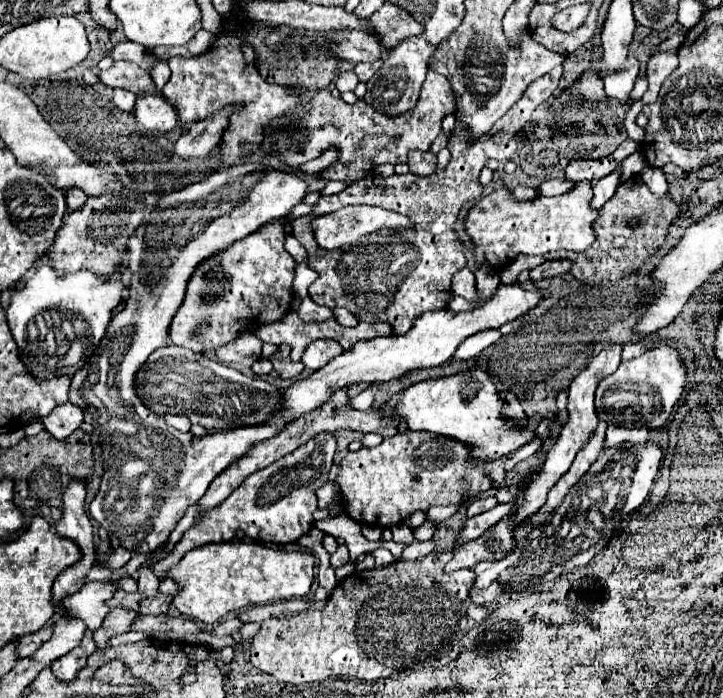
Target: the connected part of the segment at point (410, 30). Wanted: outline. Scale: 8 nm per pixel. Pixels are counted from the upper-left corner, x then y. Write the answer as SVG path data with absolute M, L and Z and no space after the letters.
M385 2L381 10L373 14L371 24L375 28L375 34L381 38L381 44L385 44L385 48L397 46L405 38L423 34L425 30L423 24L415 22L405 10L391 2Z

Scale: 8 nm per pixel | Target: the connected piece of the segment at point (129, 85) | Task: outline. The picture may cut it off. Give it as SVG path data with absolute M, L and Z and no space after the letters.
M111 66L101 72L101 82L111 88L123 88L133 94L157 94L151 76L139 66Z

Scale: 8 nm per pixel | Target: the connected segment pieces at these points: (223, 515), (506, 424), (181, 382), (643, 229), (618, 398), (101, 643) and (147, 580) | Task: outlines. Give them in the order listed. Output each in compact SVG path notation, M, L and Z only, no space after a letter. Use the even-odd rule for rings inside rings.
M333 432L319 434L317 438L311 438L303 446L299 446L295 452L283 456L281 460L269 464L263 470L257 470L249 474L243 484L217 508L209 510L205 514L201 526L189 528L181 542L175 546L175 550L157 562L153 566L153 572L159 578L165 578L165 574L177 566L177 562L193 548L209 544L209 542L227 542L233 540L235 532L241 528L249 538L263 540L263 542L277 542L277 544L291 544L297 542L305 532L313 528L313 510L317 508L317 488L327 482L323 476L329 476L329 468L333 464L333 452L335 452L335 436Z
M469 368L445 378L423 380L395 394L379 412L399 416L409 430L427 430L469 446L469 456L481 462L495 462L507 452L515 452L535 438L529 424L517 424L503 412L505 400L499 396L491 376L481 368Z
M179 346L155 350L145 366L137 372L137 394L155 414L185 414L191 422L205 426L209 432L225 428L253 426L279 410L281 390L261 378L249 378L235 368L191 352Z
M633 176L631 180L627 180L623 186L617 188L615 196L599 210L599 216L593 223L593 229L596 234L596 240L586 252L576 253L567 252L549 252L545 256L527 256L527 254L519 254L515 262L511 262L505 270L499 272L499 278L503 284L515 284L517 276L523 270L533 270L535 266L547 262L547 260L557 260L557 258L569 258L574 262L571 269L572 274L583 274L583 282L588 285L606 284L619 281L629 274L633 274L637 268L641 268L645 264L647 258L651 258L659 246L665 242L667 236L667 228L673 222L673 218L677 216L679 208L673 202L673 198L669 194L665 196L657 196L653 194L647 184L641 180L641 176ZM631 218L639 218L639 228L631 230L627 228L627 222Z
M661 344L633 360L623 360L615 374L603 378L597 386L595 410L609 426L657 428L669 420L685 386L687 366L683 364L681 354L675 348Z
M115 608L115 610L111 610L109 616L105 618L105 622L103 622L103 628L93 634L93 640L95 640L97 650L107 650L107 648L111 648L111 644L109 644L107 640L109 640L111 636L129 632L129 628L131 628L131 624L133 624L133 620L135 620L137 616L139 616L137 612L125 610L125 608Z
M141 570L139 572L139 592L143 592L147 596L147 600L155 600L159 598L159 578L151 572L151 570Z

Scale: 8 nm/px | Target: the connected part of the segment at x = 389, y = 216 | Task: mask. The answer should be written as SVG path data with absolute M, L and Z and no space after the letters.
M345 206L333 214L315 218L311 224L317 244L327 250L355 242L381 228L411 228L407 216L373 206Z

